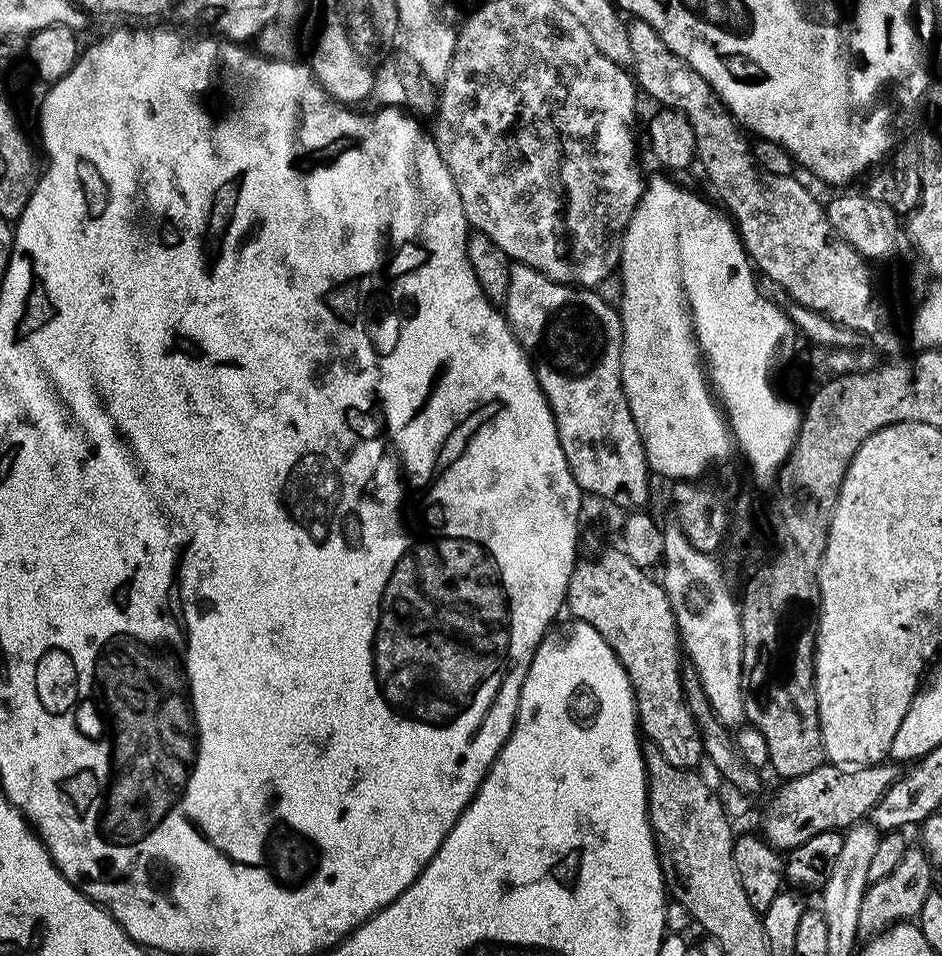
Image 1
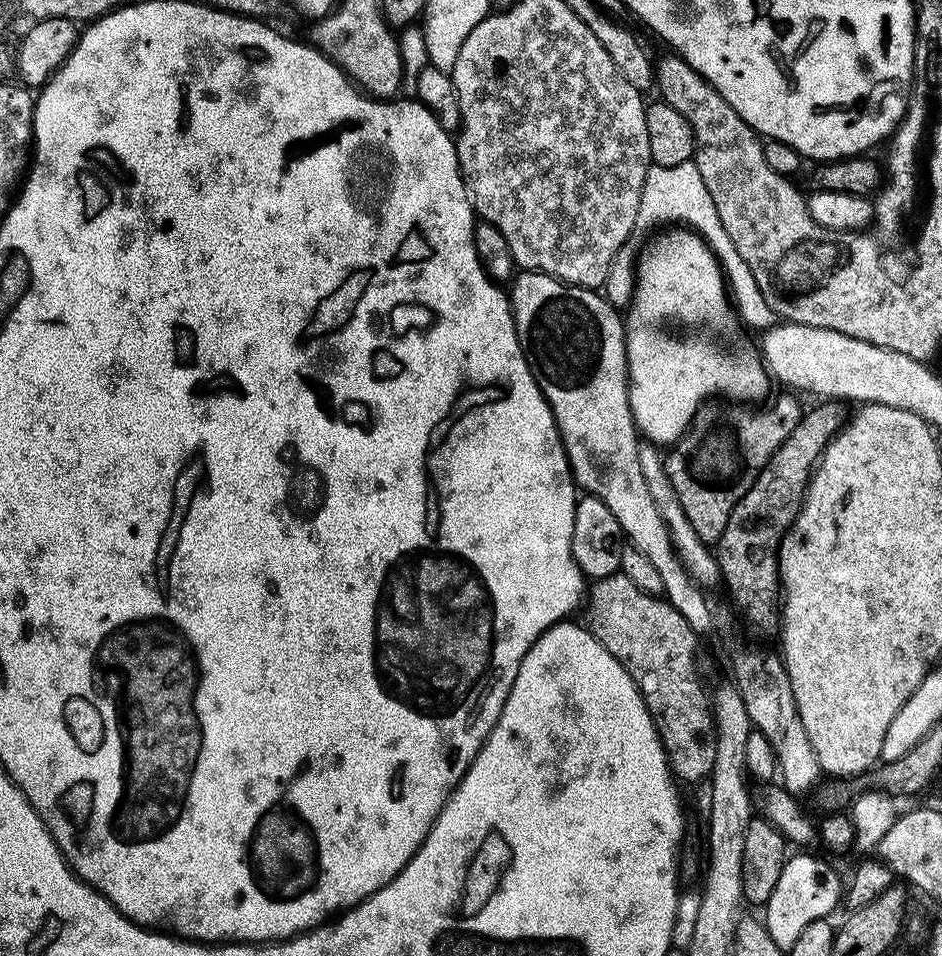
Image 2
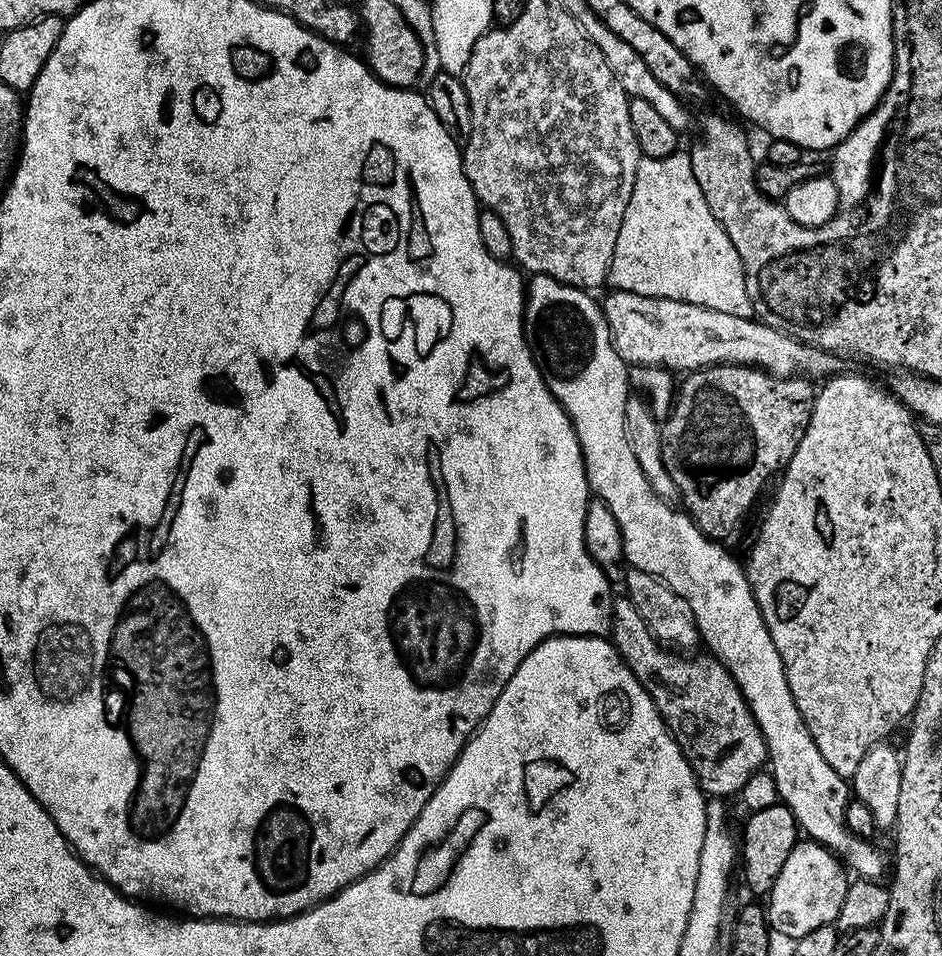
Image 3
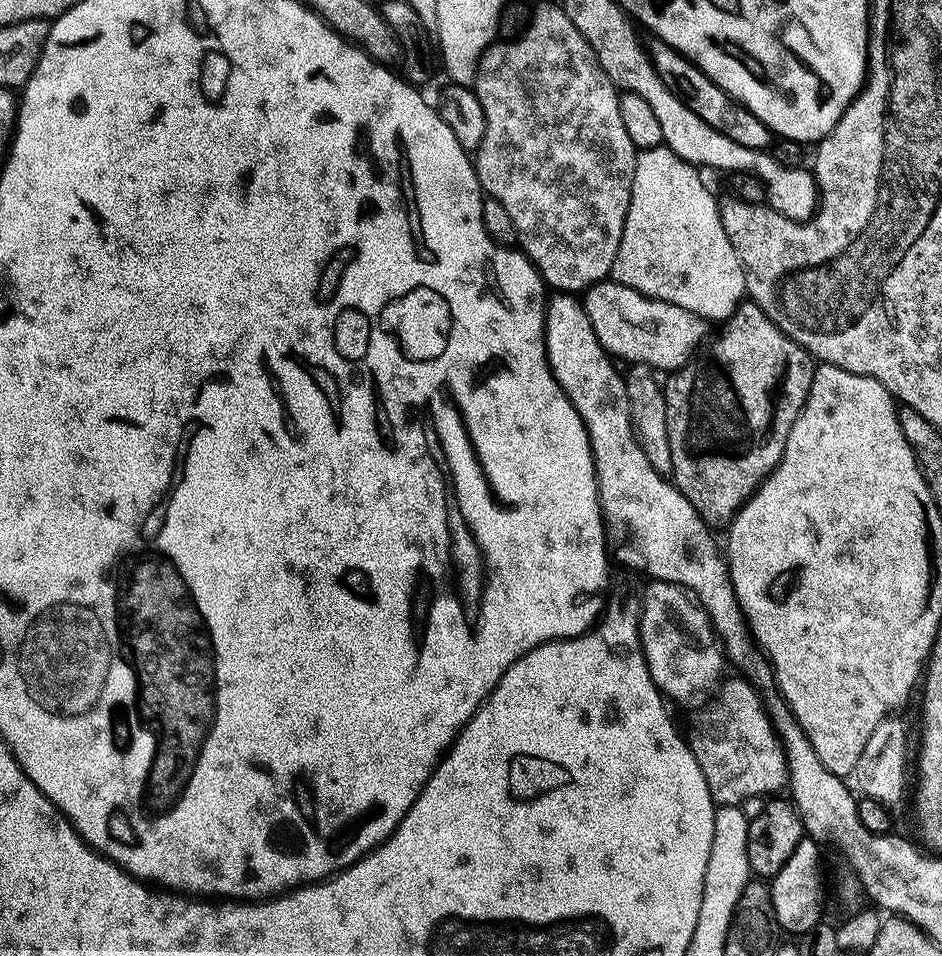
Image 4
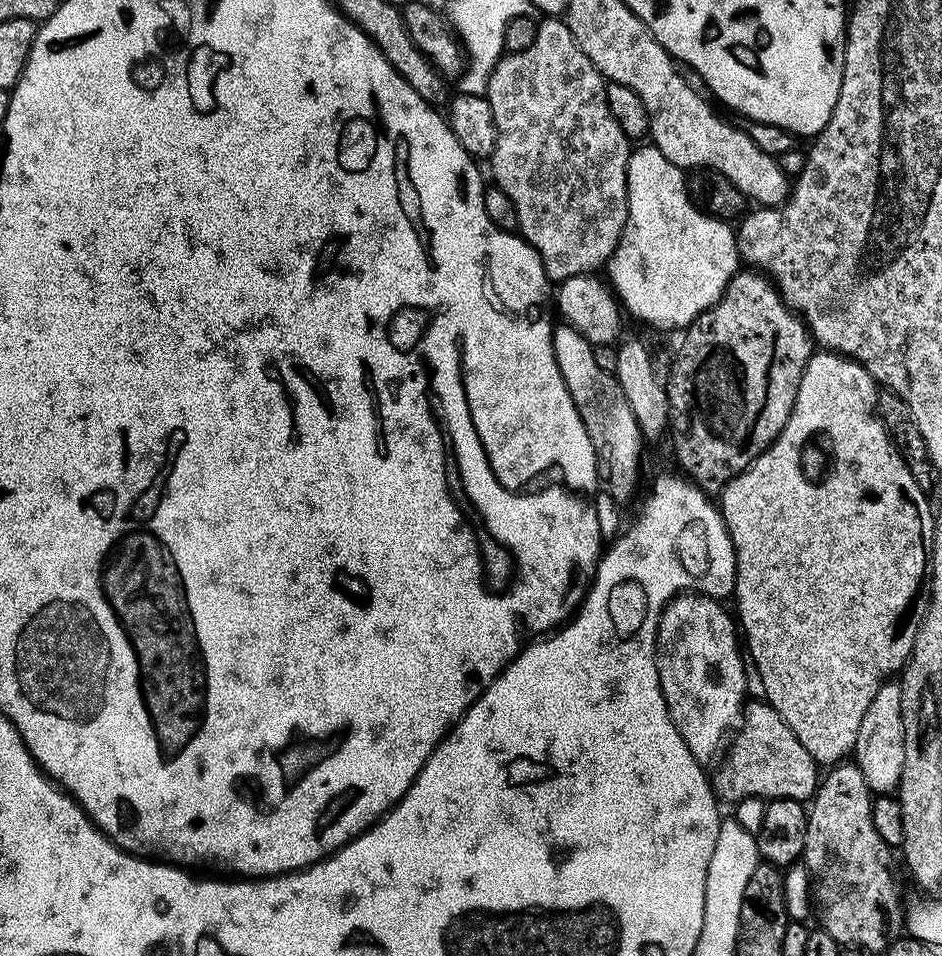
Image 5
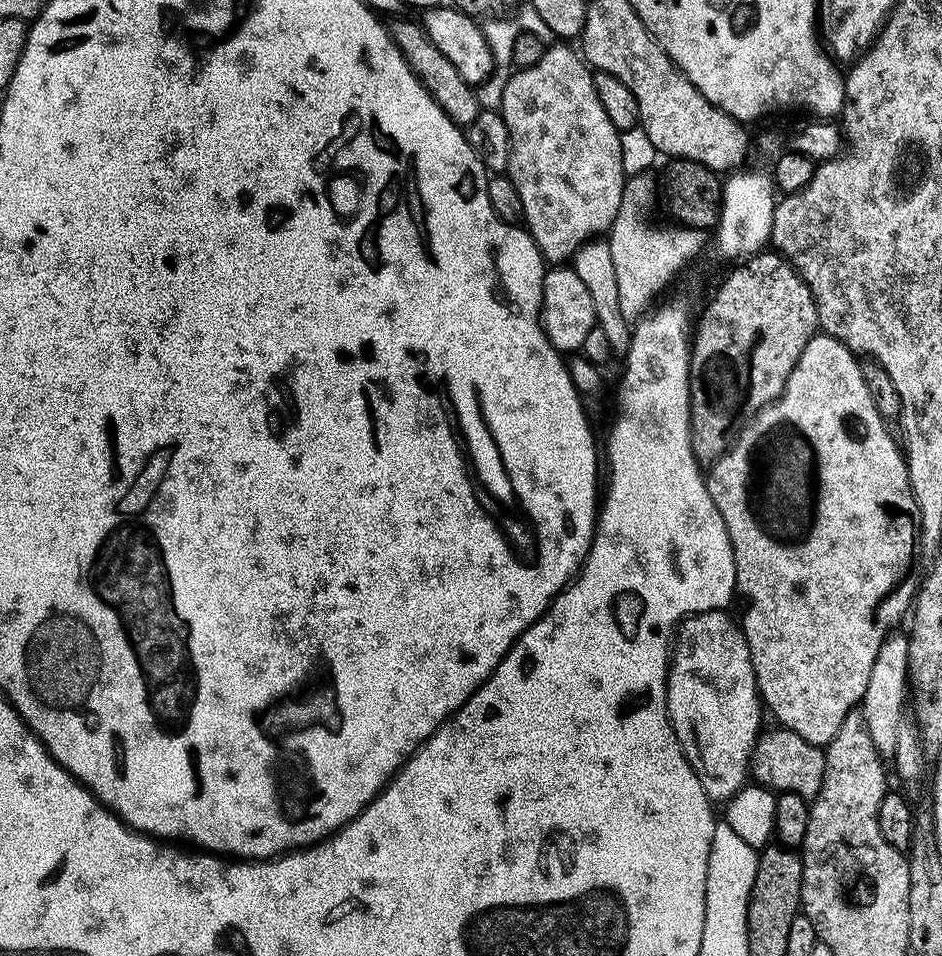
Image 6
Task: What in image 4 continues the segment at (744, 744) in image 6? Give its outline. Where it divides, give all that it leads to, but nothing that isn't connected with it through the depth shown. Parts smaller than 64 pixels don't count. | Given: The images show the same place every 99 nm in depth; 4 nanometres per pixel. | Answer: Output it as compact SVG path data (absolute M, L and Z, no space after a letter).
M652 580L645 586L640 609L640 648L656 689L673 705L685 704L691 710L705 707L725 675L724 645L708 621L708 611L691 591L678 584Z

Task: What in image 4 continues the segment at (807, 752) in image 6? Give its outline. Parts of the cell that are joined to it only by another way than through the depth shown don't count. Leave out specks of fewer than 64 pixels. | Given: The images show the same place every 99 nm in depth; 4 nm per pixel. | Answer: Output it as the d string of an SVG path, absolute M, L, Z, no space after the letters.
M747 678L739 679L725 679L711 703L695 713L696 721L688 732L686 728L688 748L698 758L702 778L706 778L712 801L718 806L740 806L746 798L771 797L788 782L784 747L768 716L763 695Z

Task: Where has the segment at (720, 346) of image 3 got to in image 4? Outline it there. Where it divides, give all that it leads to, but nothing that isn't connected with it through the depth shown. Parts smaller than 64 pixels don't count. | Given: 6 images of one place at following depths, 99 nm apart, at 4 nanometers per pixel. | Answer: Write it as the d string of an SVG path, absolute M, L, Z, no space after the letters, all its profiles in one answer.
M611 278L591 284L583 293L582 303L586 310L586 318L590 318L590 326L594 328L594 334L598 334L598 342L602 342L609 356L627 360L629 365L646 364L653 370L659 370L661 373L664 371L664 374L675 372L677 368L693 359L696 349L704 343L710 332L709 325L698 313L682 310L680 306L674 306L670 302L644 296L638 290L619 284Z

